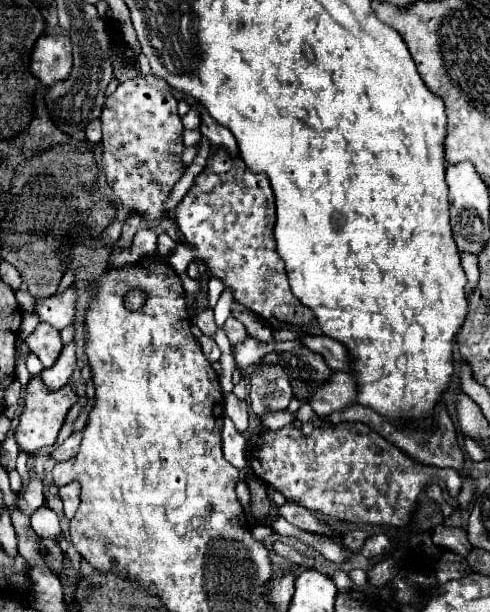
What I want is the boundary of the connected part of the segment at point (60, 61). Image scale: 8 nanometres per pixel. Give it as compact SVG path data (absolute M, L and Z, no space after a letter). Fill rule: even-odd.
M64 34L40 36L32 50L32 74L46 86L66 80L72 72L72 42Z

